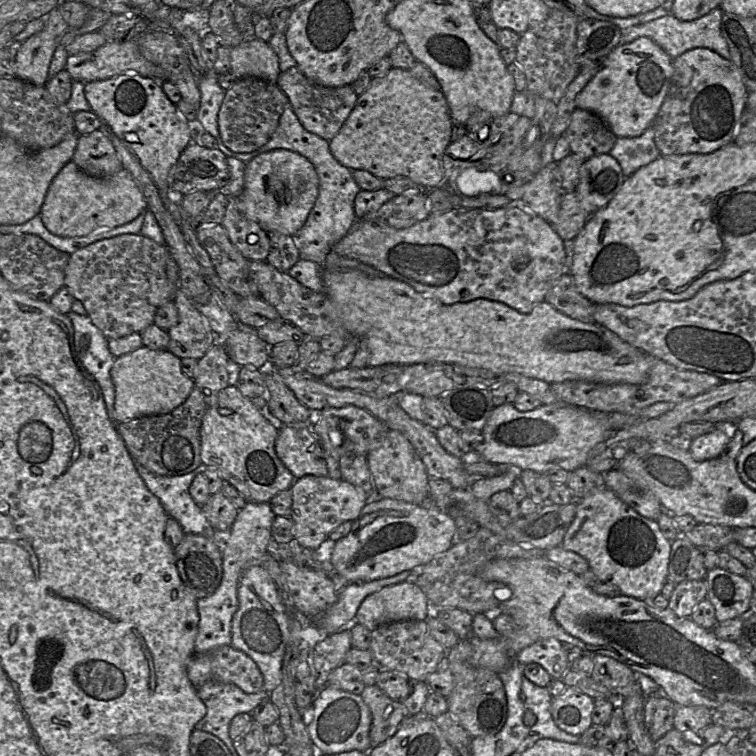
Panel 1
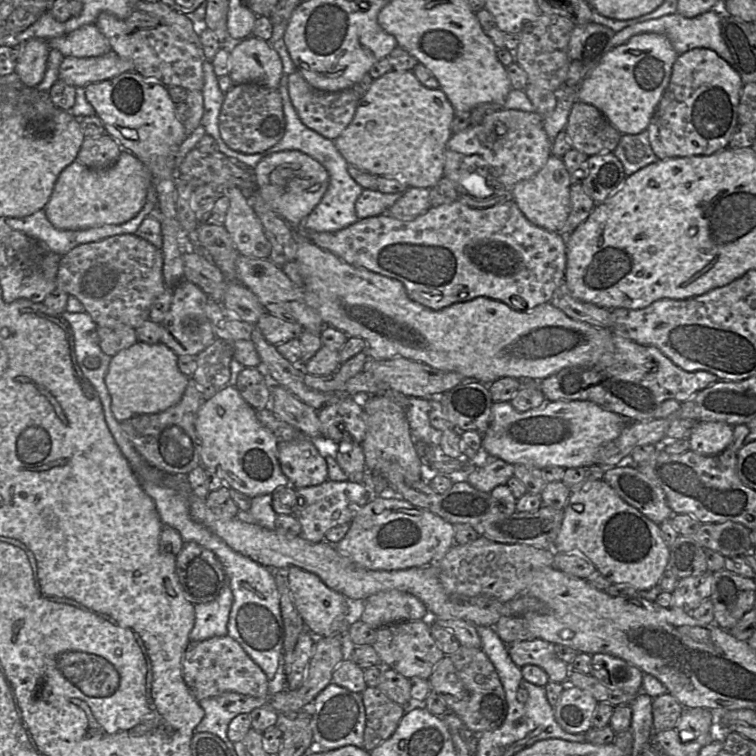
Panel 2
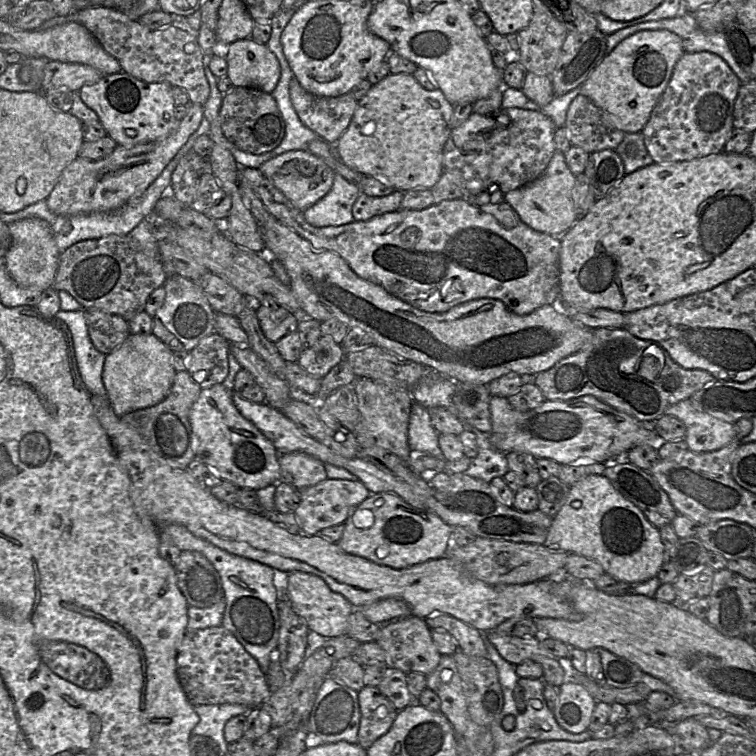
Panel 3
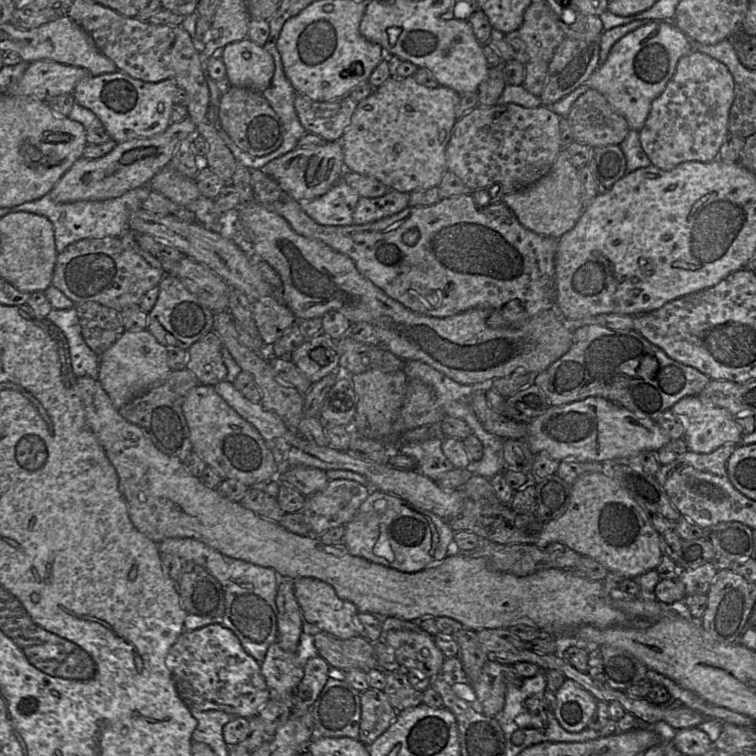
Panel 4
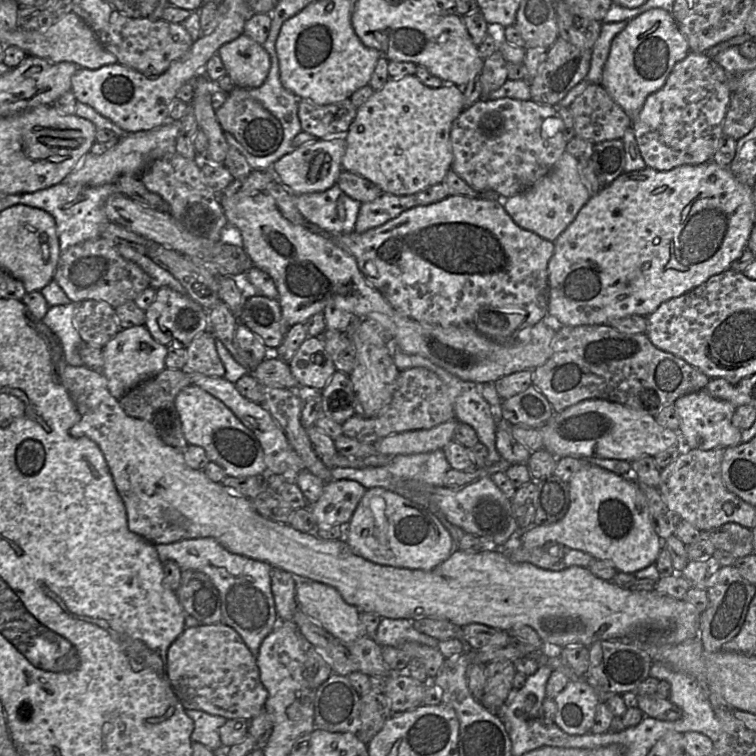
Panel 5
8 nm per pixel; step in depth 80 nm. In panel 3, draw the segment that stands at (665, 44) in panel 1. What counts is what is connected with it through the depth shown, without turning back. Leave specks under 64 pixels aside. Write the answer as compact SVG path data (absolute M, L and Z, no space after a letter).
M685 10L673 18L638 23L608 35L607 54L612 52L612 50L625 38L639 31L660 29L669 30L678 35L682 40L685 52L708 51L714 53L727 63L741 83L746 83L751 80L748 73L739 66L732 55L724 33L702 30L698 26L693 15Z

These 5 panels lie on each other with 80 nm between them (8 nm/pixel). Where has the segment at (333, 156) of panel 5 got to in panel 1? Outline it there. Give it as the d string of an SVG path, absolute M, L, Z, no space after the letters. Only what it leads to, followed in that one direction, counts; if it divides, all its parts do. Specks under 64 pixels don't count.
M275 149L247 162L244 188L237 197L237 207L265 231L295 236L303 227L316 202L318 189L318 175L307 158L290 150Z

